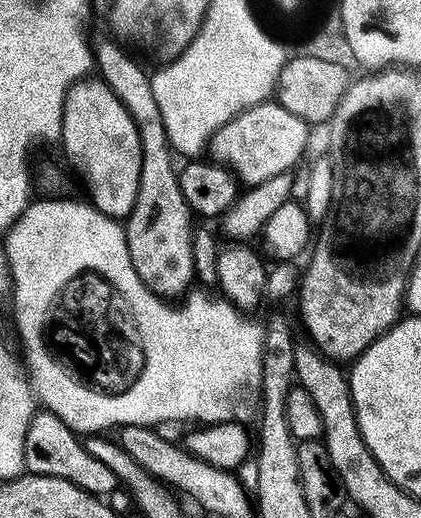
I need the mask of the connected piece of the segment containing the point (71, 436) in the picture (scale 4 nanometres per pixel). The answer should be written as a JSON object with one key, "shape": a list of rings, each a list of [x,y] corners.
{"shape":[[[48,407],[31,412],[28,431],[24,439],[24,469],[26,473],[50,475],[56,479],[68,479],[84,492],[91,493],[99,499],[109,498],[110,494],[119,492],[120,482],[116,474],[105,463],[100,463],[88,455],[85,444],[79,434],[57,417]]]}

